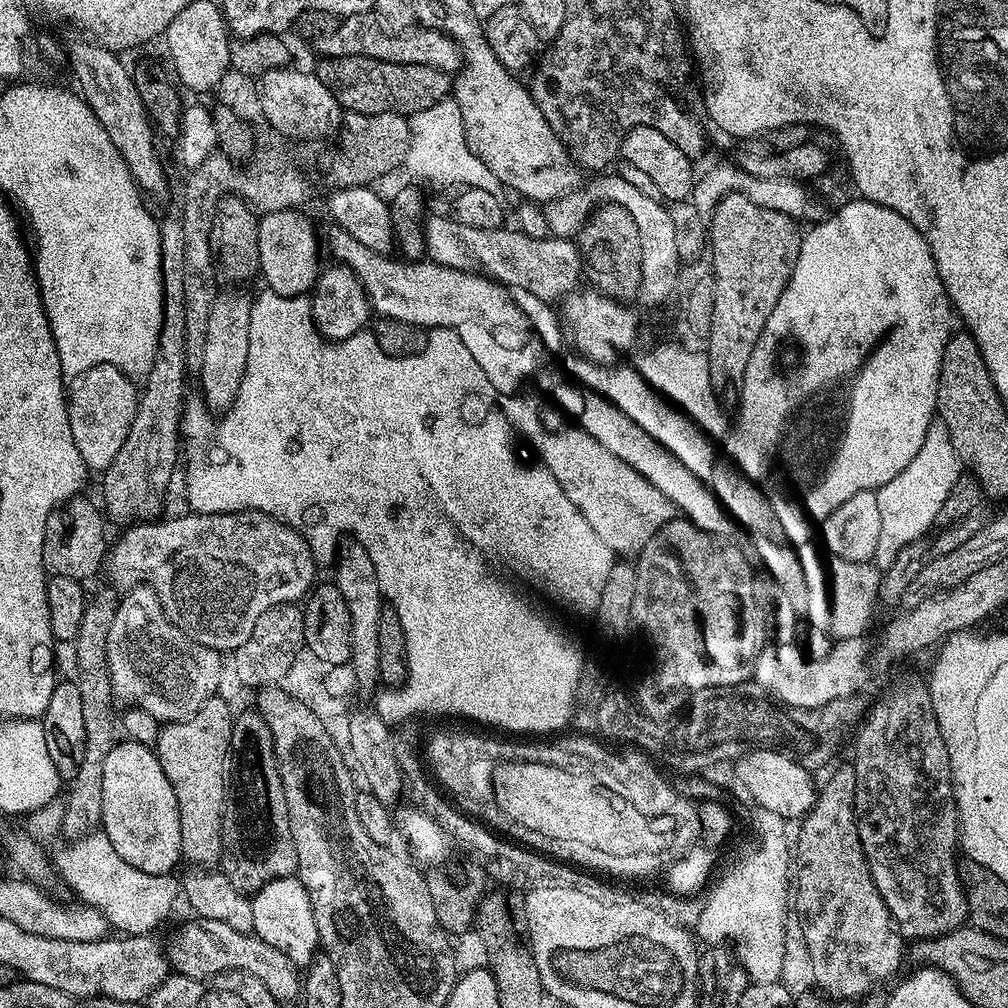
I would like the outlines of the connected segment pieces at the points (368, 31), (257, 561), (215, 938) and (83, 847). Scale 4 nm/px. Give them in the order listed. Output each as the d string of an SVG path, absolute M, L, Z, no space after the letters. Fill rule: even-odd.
M372 12L354 14L341 19L338 30L327 38L318 38L314 48L325 56L365 56L378 58L382 62L409 64L410 66L430 66L435 72L455 74L460 71L462 57L460 48L444 32L423 26L413 26L408 31L392 35L381 27Z
M264 512L244 516L212 516L204 519L180 520L167 527L140 528L133 523L106 556L108 580L121 593L146 584L158 594L162 610L174 626L178 626L194 642L210 646L221 654L235 652L254 630L254 622L270 610L270 606L303 601L314 587L318 565L308 543L288 524Z
M191 918L169 940L166 940L166 955L171 971L178 976L208 980L220 972L245 972L262 982L270 994L281 1002L287 1002L301 995L302 976L295 964L282 954L282 950L274 950L266 942L262 942L247 932L230 930L226 922L214 922Z
M93 830L84 836L69 839L67 843L65 848L57 850L56 856L54 852L55 871L59 879L61 876L76 891L77 901L87 904L90 908L96 908L102 913L109 929L125 936L147 936L155 933L157 931L155 928L171 914L172 907L176 904L176 896L178 900L178 880L175 880L175 875L146 874L130 866L130 862L126 862L126 858L122 858L122 854L118 854L114 846L110 846L110 838L102 830Z

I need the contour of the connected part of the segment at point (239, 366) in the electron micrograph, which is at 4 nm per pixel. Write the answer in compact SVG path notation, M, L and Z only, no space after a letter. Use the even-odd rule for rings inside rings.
M244 290L221 291L210 311L210 320L206 327L206 338L202 350L198 355L200 361L200 388L204 391L203 403L213 413L220 414L232 407L236 400L236 394L240 389L240 383L246 370L246 358L250 358L250 310L253 297L247 296Z

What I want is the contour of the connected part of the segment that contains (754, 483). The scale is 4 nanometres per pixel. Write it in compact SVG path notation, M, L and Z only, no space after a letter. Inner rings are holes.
M854 198L846 206L842 206L833 216L827 220L822 220L811 225L812 229L803 233L800 242L800 253L798 262L794 266L794 274L782 290L782 298L778 298L778 306L774 306L774 314L766 318L766 326L754 346L754 354L750 354L750 363L746 366L746 378L740 391L740 403L738 411L735 413L736 425L731 425L730 434L725 435L722 441L722 448L728 453L723 453L722 459L712 469L712 493L716 496L724 511L737 525L749 528L752 534L771 537L774 532L781 532L783 539L792 546L804 546L809 543L808 532L817 531L818 526L823 525L824 519L842 502L846 502L854 494L859 492L870 492L882 486L894 475L900 472L901 468L910 466L914 459L914 454L922 450L922 442L926 442L926 430L930 430L930 422L937 415L936 395L938 394L938 378L940 377L940 367L942 366L942 354L949 336L954 331L954 309L952 301L948 299L946 290L942 286L942 278L938 274L938 266L930 254L930 246L922 234L906 218L894 214L894 210L878 206L872 200ZM828 328L853 328L860 332L865 328L864 336L856 340L857 356L848 356L844 360L841 368L828 368ZM787 344L797 344L800 347L800 357L797 358L797 368L789 376L784 376L780 369L780 351ZM736 452L745 452L750 459L740 460Z

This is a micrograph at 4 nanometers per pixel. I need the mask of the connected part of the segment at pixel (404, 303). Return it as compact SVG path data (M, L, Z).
M335 226L329 227L328 232L328 248L332 251L333 261L339 262L343 267L349 268L358 279L360 284L364 287L364 293L368 295L368 303L371 311L377 317L387 318L390 320L398 320L400 322L410 322L418 325L419 328L431 330L433 328L452 328L458 334L460 339L466 345L466 350L469 351L470 356L474 358L474 362L482 367L482 372L490 378L491 385L498 384L498 376L502 374L504 380L504 372L514 372L514 356L538 356L538 358L547 359L547 356L556 353L560 348L560 343L563 342L564 336L560 333L560 324L556 321L556 316L552 313L553 305L547 300L538 298L534 294L530 294L521 288L509 288L507 284L499 284L496 280L491 280L488 276L480 276L477 272L463 272L462 270L454 270L450 266L442 266L441 264L433 264L431 262L409 262L403 258L395 258L391 255L375 252L366 246L362 246L362 242L358 242L358 238L350 238L350 234L346 234L346 230L337 228Z

